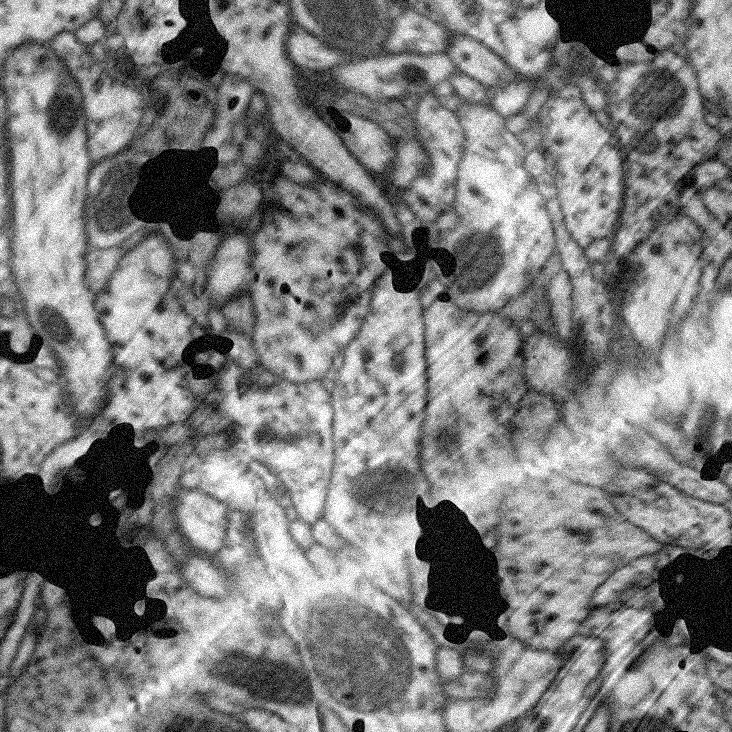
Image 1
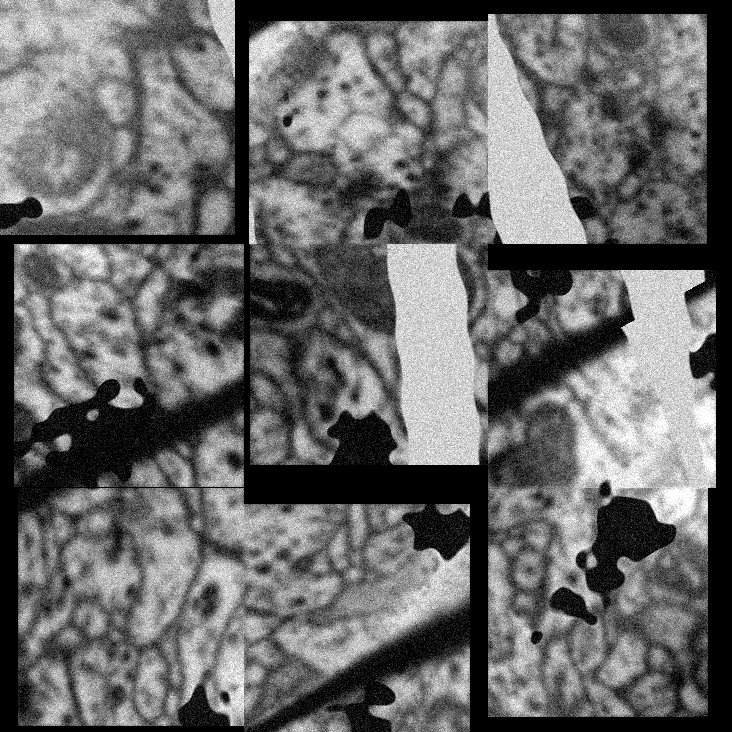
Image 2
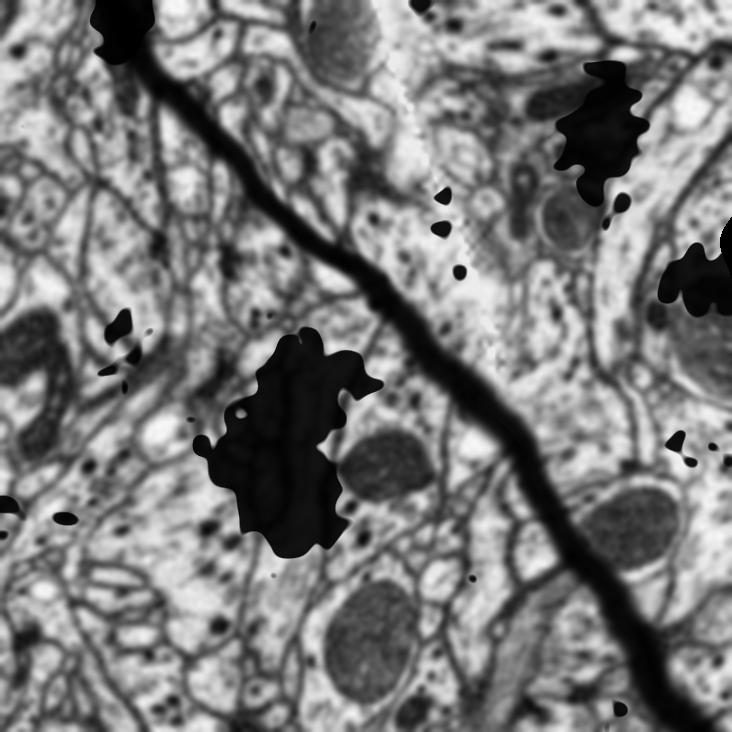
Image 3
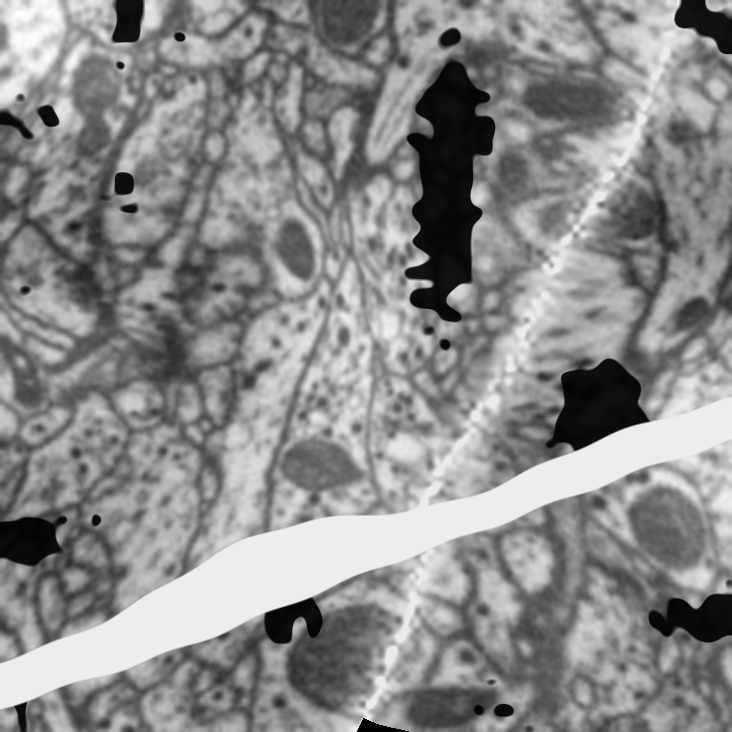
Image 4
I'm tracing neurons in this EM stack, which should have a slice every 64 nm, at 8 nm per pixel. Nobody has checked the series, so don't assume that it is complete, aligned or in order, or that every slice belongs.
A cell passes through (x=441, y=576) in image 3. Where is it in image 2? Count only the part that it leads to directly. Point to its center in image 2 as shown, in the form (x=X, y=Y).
(x=117, y=101)

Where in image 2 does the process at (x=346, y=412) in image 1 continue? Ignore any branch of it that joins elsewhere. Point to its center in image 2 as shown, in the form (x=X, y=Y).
(x=502, y=464)

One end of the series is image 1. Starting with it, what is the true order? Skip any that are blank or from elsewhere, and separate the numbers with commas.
1, 4, 3, 2

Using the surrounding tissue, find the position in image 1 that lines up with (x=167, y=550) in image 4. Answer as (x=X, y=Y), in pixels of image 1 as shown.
(x=534, y=588)

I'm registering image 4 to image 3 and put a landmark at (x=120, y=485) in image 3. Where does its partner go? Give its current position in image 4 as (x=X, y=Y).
(x=109, y=444)

